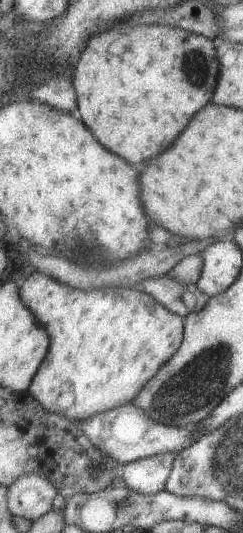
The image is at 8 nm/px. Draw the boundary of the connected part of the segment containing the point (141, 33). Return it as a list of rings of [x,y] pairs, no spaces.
[[[138,25],[132,29],[128,27],[128,39],[124,47],[118,47],[118,53],[122,53],[122,57],[118,57],[114,51],[118,37],[122,37],[118,29],[92,35],[86,43],[88,51],[84,47],[78,63],[72,67],[73,82],[81,119],[100,139],[100,143],[130,163],[140,165],[170,149],[180,133],[188,127],[190,119],[212,102],[221,73],[218,43],[178,27]]]

